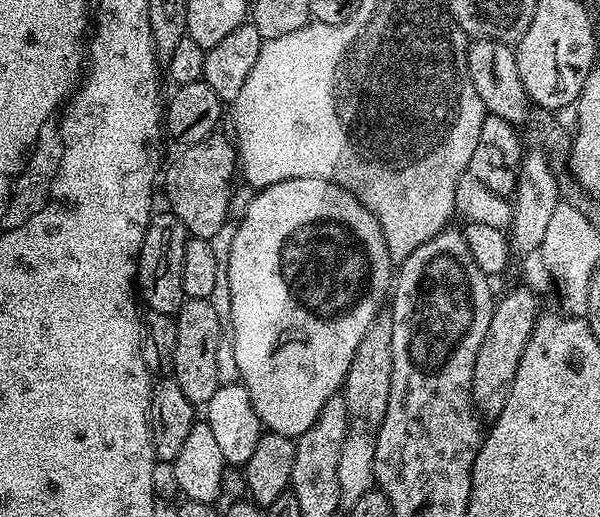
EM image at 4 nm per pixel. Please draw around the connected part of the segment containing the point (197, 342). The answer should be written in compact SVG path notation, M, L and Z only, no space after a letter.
M189 298L184 301L179 313L174 315L177 328L177 348L173 348L171 374L181 384L185 400L197 408L213 400L213 392L221 385L217 376L217 340L221 333L219 310L211 298Z

